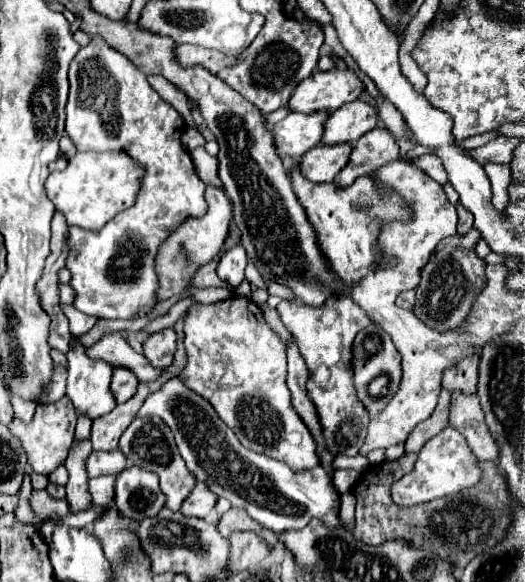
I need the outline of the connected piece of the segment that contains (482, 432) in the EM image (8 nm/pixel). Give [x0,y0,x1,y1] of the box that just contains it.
[450,397,498,461]

